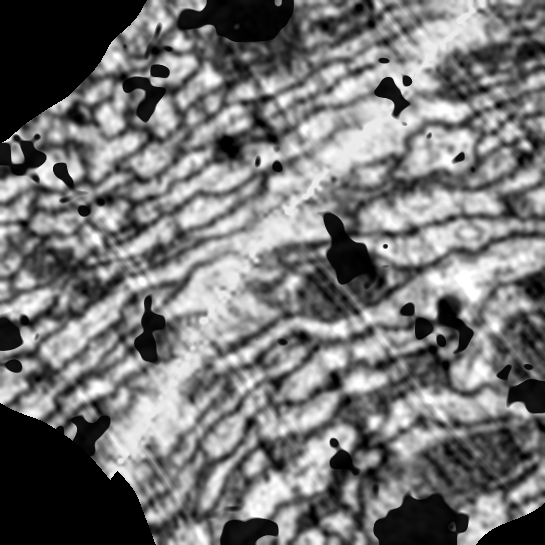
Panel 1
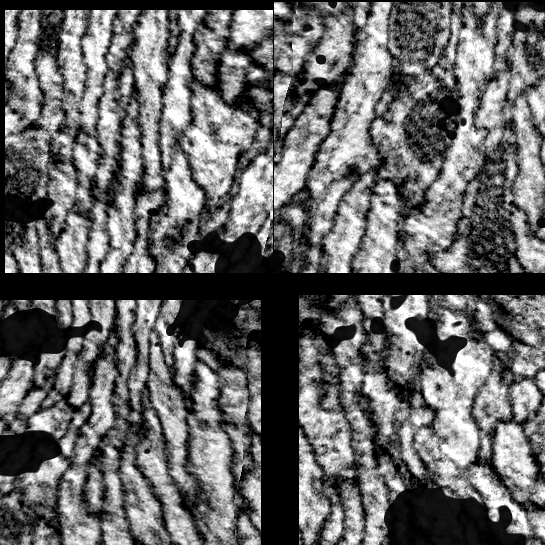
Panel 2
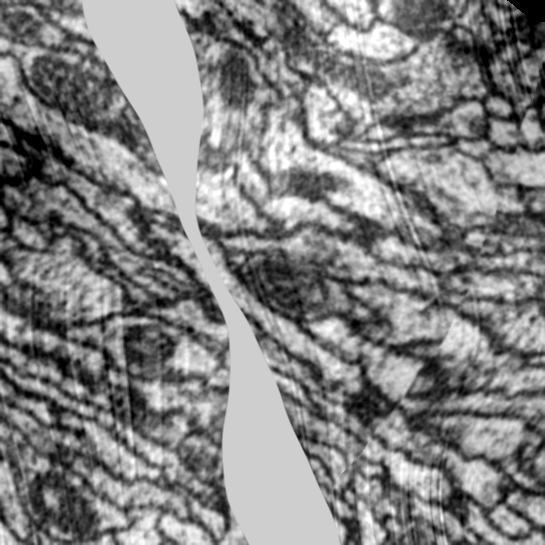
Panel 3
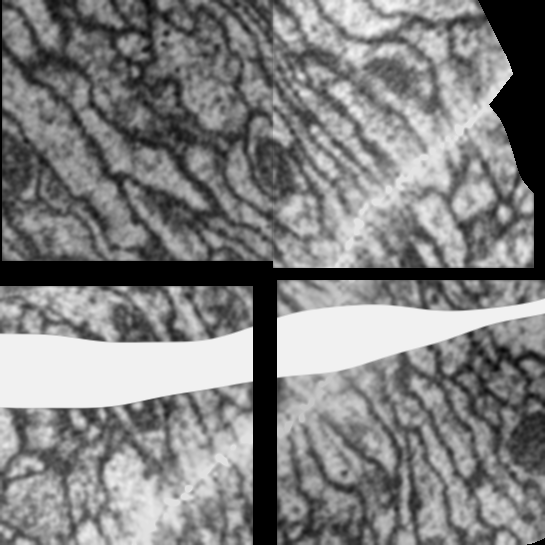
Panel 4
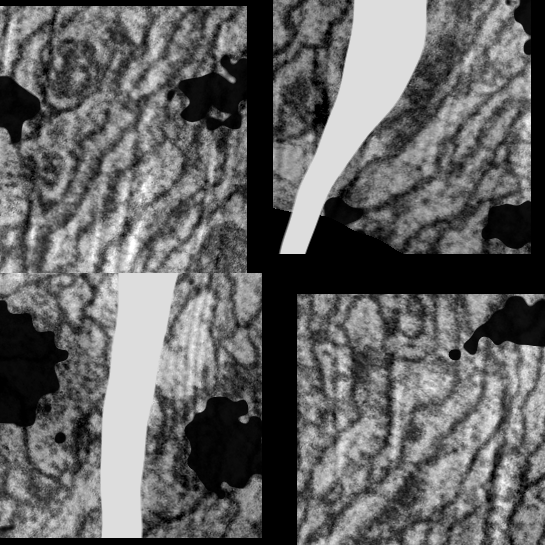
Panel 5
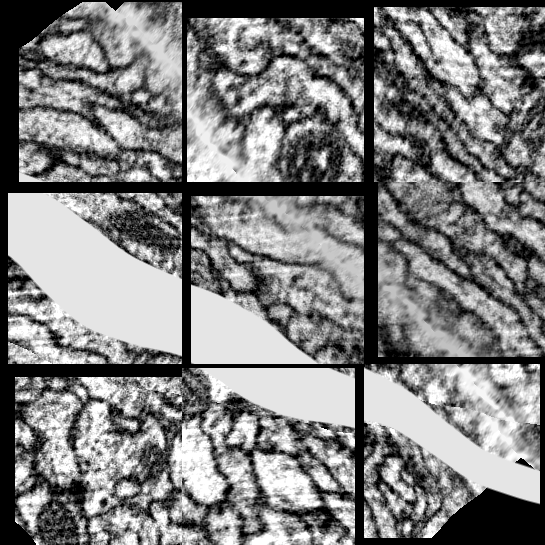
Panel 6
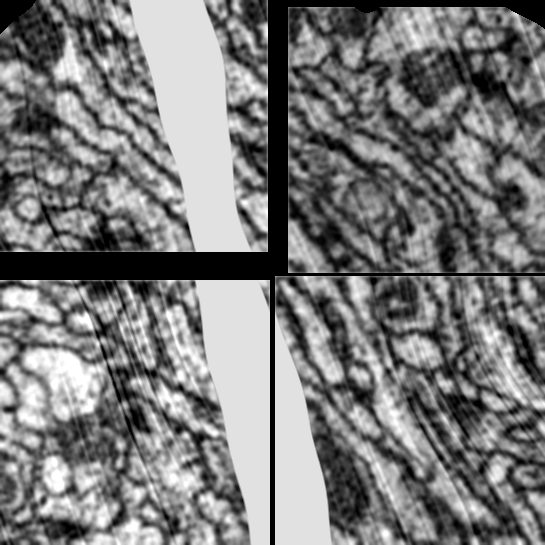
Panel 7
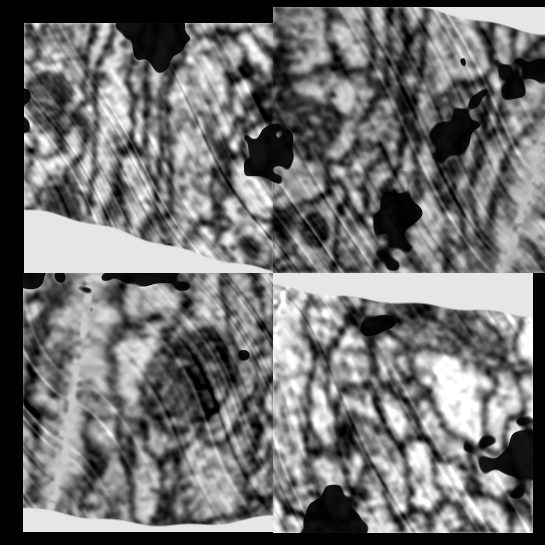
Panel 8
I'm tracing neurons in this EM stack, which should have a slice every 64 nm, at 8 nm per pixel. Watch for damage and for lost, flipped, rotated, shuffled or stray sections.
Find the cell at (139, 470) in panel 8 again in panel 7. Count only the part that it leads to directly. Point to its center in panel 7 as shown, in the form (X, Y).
(179, 407)

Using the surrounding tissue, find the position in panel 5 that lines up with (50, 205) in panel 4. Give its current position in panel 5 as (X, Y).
(324, 35)

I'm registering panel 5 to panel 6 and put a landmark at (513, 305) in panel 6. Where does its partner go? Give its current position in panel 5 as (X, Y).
(513, 408)

